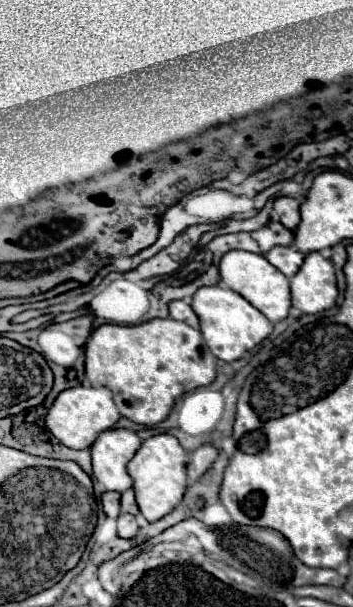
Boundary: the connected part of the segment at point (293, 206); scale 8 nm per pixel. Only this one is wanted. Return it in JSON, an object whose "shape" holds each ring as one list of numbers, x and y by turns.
{"shape":[[277,197,273,202,273,209,279,215,279,221,287,229,295,229,299,223,299,205,301,201,297,197]]}

